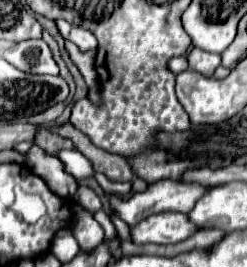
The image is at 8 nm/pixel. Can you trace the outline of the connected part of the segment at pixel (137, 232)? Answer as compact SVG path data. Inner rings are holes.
M157 213L147 217L145 221L141 221L139 225L135 225L131 229L133 241L143 245L143 243L179 243L185 241L187 237L191 237L193 233L197 233L197 225L193 221L189 221L189 217L185 213Z

